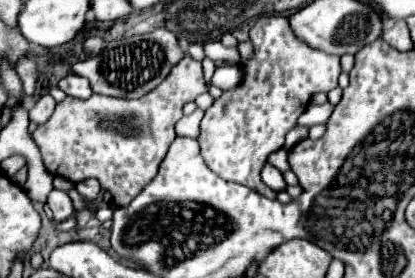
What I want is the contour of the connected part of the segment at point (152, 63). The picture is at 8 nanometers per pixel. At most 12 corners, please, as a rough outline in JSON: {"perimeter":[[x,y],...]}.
{"perimeter":[[166,28],[74,64],[92,92],[140,98],[184,52]]}

